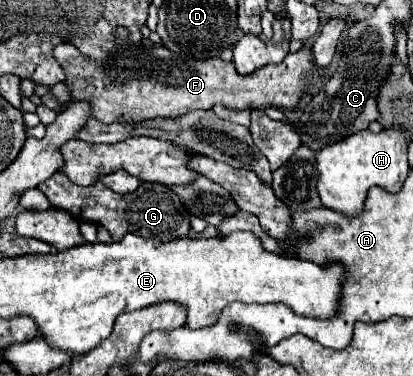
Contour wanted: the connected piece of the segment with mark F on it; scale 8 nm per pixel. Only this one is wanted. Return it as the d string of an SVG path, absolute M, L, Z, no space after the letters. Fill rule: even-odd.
M65 42L55 46L55 60L65 70L65 84L69 88L69 102L57 100L53 94L41 96L41 102L59 112L71 102L89 102L91 116L103 124L135 122L149 118L175 118L191 110L211 110L215 104L223 104L229 110L245 108L293 108L305 94L305 88L323 78L323 72L315 66L309 46L295 54L287 54L283 62L269 64L255 70L249 76L241 76L233 62L221 58L193 60L183 58L157 44L147 48L143 44L117 46L103 62L89 60L73 44Z

